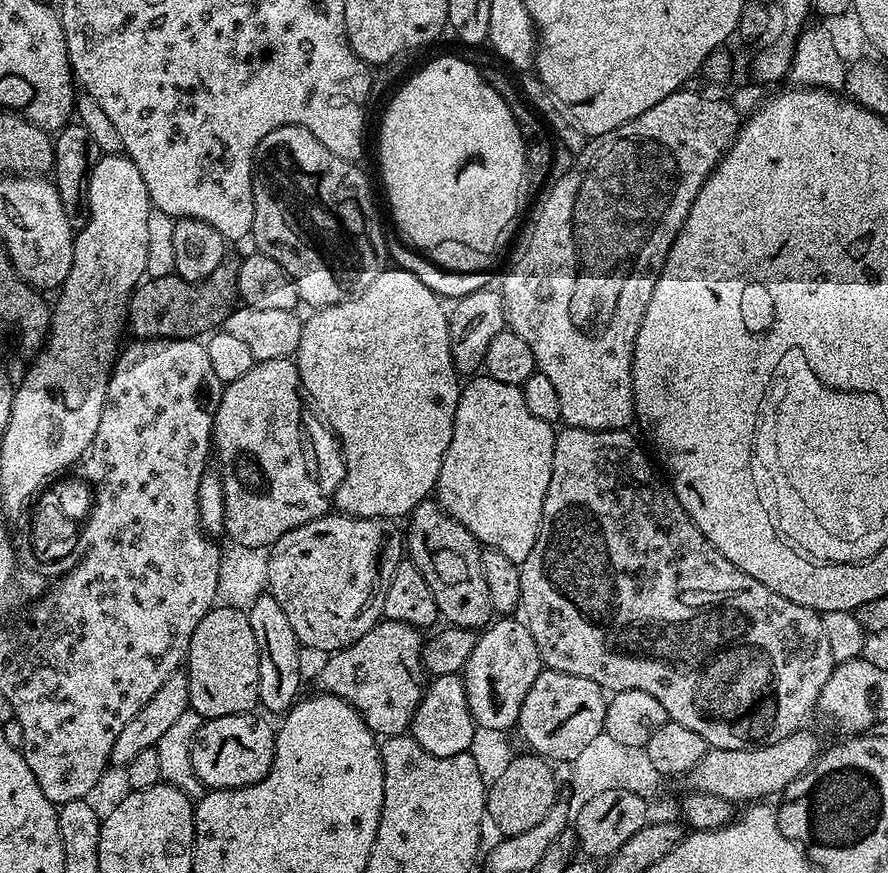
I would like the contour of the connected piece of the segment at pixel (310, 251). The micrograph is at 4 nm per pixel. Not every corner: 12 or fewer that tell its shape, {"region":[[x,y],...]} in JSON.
{"region":[[297,124],[252,161],[250,240],[312,310],[382,271],[368,180]]}

